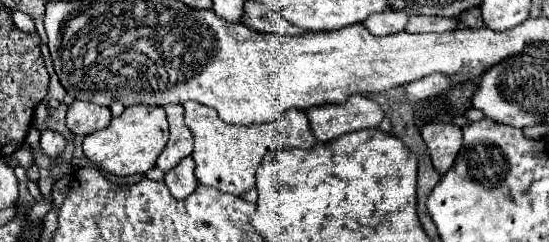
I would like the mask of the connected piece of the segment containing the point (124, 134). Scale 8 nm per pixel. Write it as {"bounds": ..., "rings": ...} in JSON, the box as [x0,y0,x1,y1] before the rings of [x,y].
{"bounds":[83,105,169,177],"rings":[[[131,105],[125,107],[125,111],[119,117],[113,117],[105,129],[87,135],[83,139],[83,153],[101,171],[111,175],[125,177],[135,173],[147,173],[151,167],[155,167],[157,155],[163,151],[167,137],[169,137],[169,129],[167,129],[163,107]]]}

